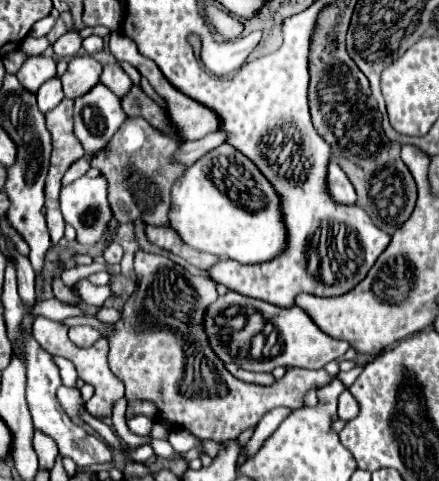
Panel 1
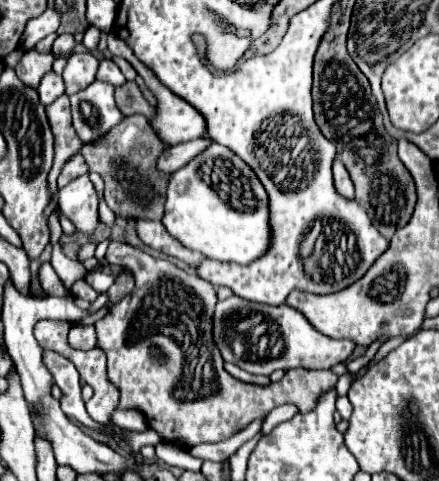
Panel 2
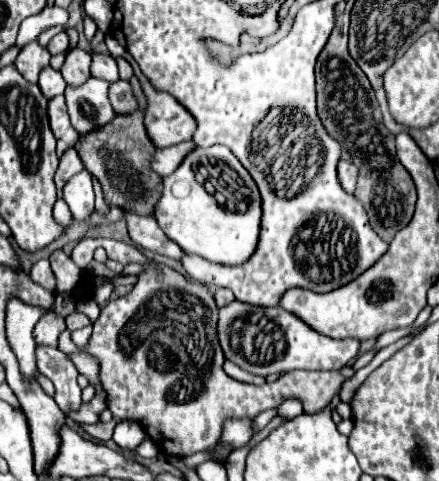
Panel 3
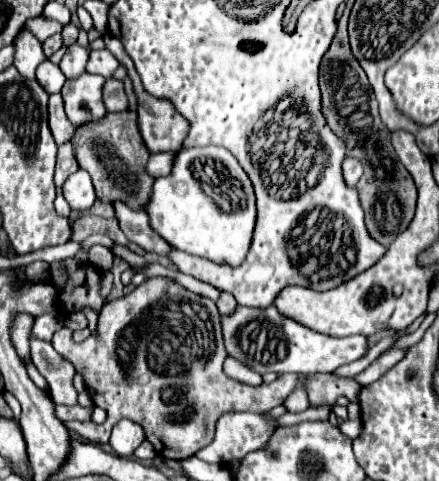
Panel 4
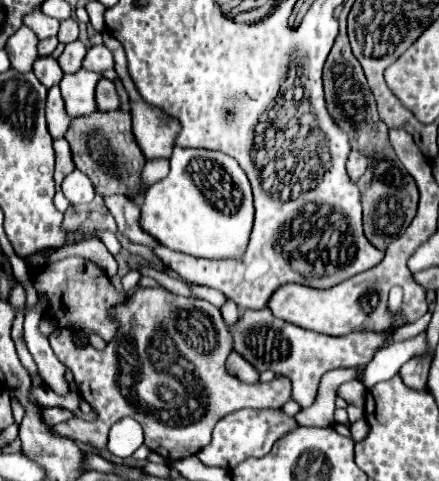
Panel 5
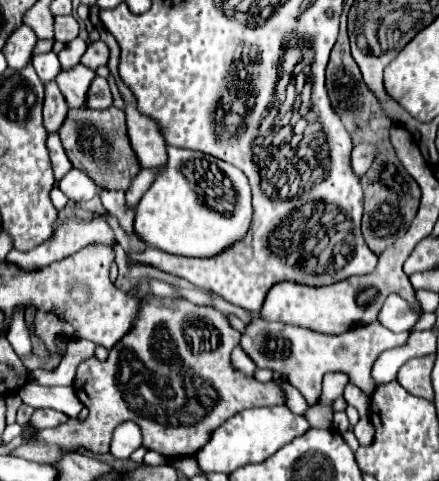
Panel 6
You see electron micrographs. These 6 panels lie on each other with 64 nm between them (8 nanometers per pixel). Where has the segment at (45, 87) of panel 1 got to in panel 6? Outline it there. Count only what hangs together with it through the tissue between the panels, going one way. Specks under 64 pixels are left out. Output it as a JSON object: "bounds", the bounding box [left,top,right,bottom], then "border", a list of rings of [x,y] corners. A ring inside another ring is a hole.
{"bounds":[32,52,60,82],"border":[[[46,52],[46,54],[38,54],[32,58],[32,64],[36,68],[36,74],[40,76],[42,82],[54,80],[60,72],[60,62],[58,56],[54,52]]]}

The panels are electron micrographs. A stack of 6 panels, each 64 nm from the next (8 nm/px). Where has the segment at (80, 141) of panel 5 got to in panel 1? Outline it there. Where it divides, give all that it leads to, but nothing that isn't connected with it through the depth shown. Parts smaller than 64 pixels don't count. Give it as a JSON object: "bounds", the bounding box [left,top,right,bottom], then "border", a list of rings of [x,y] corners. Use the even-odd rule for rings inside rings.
{"bounds":[90,118,186,226],"border":[[[126,118],[116,136],[108,142],[108,148],[92,156],[90,166],[100,170],[108,180],[108,202],[118,222],[140,220],[144,224],[168,226],[170,188],[178,180],[176,176],[186,170],[186,166],[172,162],[178,146],[176,140],[152,128],[144,118]]]}

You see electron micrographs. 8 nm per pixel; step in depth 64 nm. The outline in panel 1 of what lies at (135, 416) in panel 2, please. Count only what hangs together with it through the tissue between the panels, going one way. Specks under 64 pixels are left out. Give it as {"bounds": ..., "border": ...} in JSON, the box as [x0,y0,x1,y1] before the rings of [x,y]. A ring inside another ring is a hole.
{"bounds":[127,416,152,436],"border":[[[136,416],[127,421],[128,428],[138,434],[138,436],[146,436],[152,428],[152,420],[146,416]]]}

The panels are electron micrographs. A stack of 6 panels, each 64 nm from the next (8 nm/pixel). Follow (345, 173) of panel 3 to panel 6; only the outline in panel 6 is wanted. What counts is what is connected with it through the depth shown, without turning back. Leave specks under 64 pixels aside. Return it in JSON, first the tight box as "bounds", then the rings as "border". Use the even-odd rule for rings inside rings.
{"bounds":[352,144,376,176],"border":[[[358,144],[352,150],[352,168],[358,176],[364,176],[366,170],[372,166],[376,158],[376,146],[374,144]]]}

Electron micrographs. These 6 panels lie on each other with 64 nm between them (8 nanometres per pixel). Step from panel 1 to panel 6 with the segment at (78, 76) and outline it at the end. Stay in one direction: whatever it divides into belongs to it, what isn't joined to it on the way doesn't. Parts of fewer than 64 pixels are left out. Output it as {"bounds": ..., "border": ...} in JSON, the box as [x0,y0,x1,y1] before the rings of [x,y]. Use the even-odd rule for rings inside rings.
{"bounds":[58,38,86,68],"border":[[[74,38],[72,42],[68,42],[68,44],[62,48],[62,52],[58,54],[62,68],[72,68],[72,66],[76,66],[76,64],[80,62],[80,58],[82,58],[84,52],[86,52],[86,42],[84,42],[82,38]]]}

